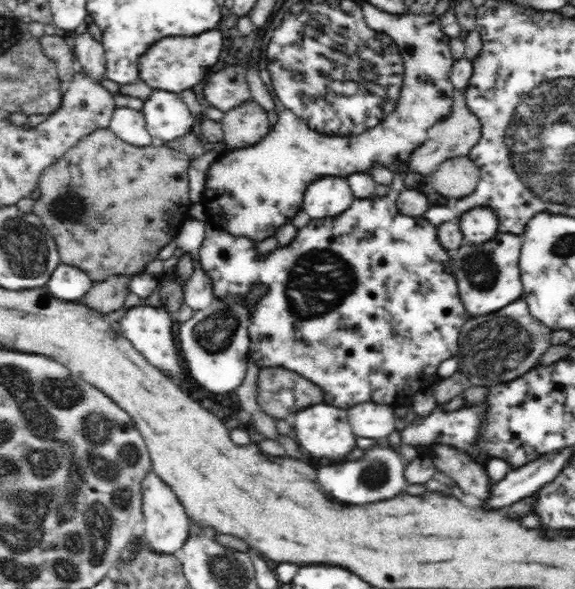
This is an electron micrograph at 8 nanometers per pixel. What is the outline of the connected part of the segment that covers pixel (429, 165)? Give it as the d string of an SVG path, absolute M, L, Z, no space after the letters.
M456 90L450 114L442 118L437 124L434 124L434 127L428 130L428 134L430 134L428 144L422 144L418 150L414 150L414 154L410 158L410 166L416 172L420 172L420 174L433 174L434 170L444 160L453 159L456 156L469 156L471 148L474 148L474 145L478 144L478 141L482 138L482 123L468 108L464 92Z

